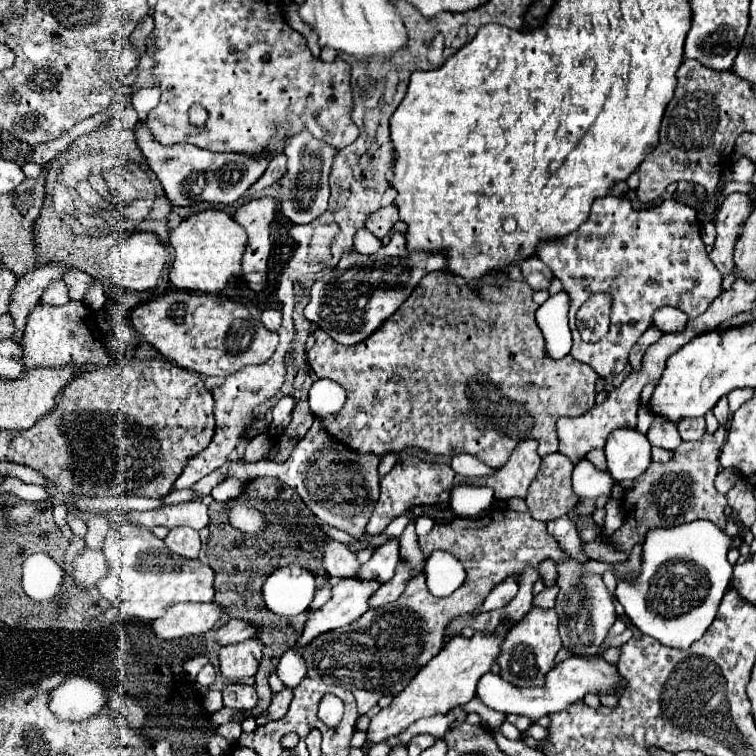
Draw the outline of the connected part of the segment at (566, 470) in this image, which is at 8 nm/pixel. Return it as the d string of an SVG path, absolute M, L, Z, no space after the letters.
M552 453L542 459L540 471L526 497L528 511L534 519L548 523L572 511L578 503L572 491L572 471L572 461L562 453Z

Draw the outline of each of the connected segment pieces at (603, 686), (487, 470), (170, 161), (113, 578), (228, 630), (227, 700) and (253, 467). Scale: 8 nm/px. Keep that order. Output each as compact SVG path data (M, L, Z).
M570 657L558 663L558 667L554 667L554 671L546 675L544 687L534 687L534 689L518 689L502 681L498 675L486 673L486 677L482 677L482 681L478 683L478 697L486 707L496 709L504 715L518 713L536 721L540 717L546 717L548 713L558 713L566 709L568 705L584 699L588 693L612 695L620 689L620 681L622 677L618 673L618 667L606 663L602 657Z
M466 453L456 455L452 459L452 469L462 477L486 477L496 471L494 467L488 467L482 461L478 461L474 455L466 455Z
M138 119L136 125L136 145L146 157L148 167L156 173L162 183L166 199L176 207L190 207L194 203L212 203L212 205L232 205L238 201L266 171L268 161L250 161L250 157L242 157L236 153L214 153L208 149L198 149L190 143L176 143L172 147L160 145L148 127L144 127L144 119Z
M112 527L104 541L104 557L108 561L108 575L98 583L98 591L126 617L152 621L154 617L162 617L174 603L208 603L214 597L214 571L200 561L174 557L164 541L156 539L146 527Z
M230 619L226 625L222 625L214 633L214 641L224 647L224 645L230 645L230 643L246 641L246 639L254 637L254 633L258 633L258 629L252 629L252 625L246 625L246 621L234 621L234 619Z
M226 685L224 691L224 707L230 707L230 709L236 709L236 711L246 711L246 709L252 709L256 707L258 703L258 697L256 697L256 689L250 687L250 685Z
M314 421L306 437L294 447L288 461L282 465L267 460L256 463L245 463L243 460L231 461L218 468L218 471L210 473L206 479L202 479L194 489L204 497L208 495L221 478L234 477L241 480L252 480L257 477L276 477L284 481L288 487L292 487L302 501L318 515L324 523L352 535L362 537L366 529L366 521L370 519L374 505L380 495L380 479L378 479L378 457L374 455L358 455L350 449L346 449L342 443L334 441L326 431L320 429L320 421Z

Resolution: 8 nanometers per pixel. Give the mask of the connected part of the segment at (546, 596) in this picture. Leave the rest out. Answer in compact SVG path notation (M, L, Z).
M546 587L542 593L538 593L538 597L534 597L534 607L542 607L542 609L552 609L554 601L556 601L556 593L558 587Z

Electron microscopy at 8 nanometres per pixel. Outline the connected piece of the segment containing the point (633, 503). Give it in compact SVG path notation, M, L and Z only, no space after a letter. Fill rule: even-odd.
M722 397L718 405L714 407L714 415L718 417L720 429L710 435L704 433L702 439L682 443L674 451L674 459L666 465L650 463L646 473L642 473L632 487L626 489L626 495L622 499L622 507L626 513L626 521L622 527L610 537L614 545L606 545L602 539L596 539L594 543L586 543L586 553L594 561L604 563L620 563L626 561L632 553L632 547L638 541L644 541L648 529L652 527L674 527L680 523L696 521L696 519L708 519L716 527L724 527L726 517L726 497L716 491L714 477L718 473L718 457L722 451L722 445L726 441L726 417L728 417L728 399Z

